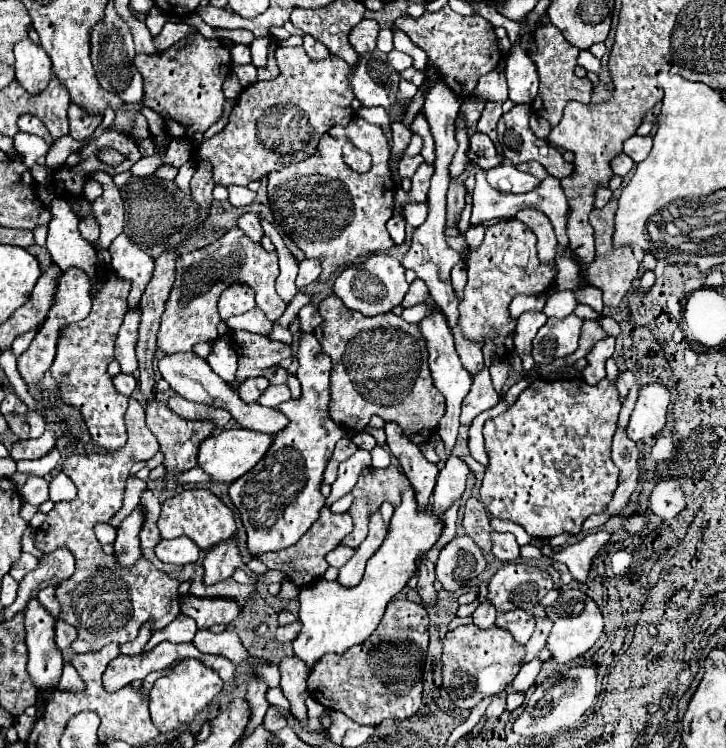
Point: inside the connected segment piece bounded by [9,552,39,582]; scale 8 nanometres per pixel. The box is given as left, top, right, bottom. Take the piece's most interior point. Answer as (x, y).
(27, 562)

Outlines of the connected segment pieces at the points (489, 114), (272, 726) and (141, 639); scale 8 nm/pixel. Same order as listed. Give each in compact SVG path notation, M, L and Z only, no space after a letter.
M487 102L487 106L485 106L483 114L481 114L479 122L477 122L477 130L479 130L479 132L483 132L483 134L487 134L493 142L497 140L497 132L495 132L497 122L499 122L499 118L503 116L501 106L503 106L501 102Z
M269 706L267 714L265 714L265 720L263 720L263 726L269 732L277 732L277 730L281 730L281 728L287 726L287 720L285 720L285 716L275 706Z
M143 626L143 628L141 628L141 632L139 632L139 636L137 636L133 642L121 644L121 646L119 646L121 654L127 654L127 656L137 656L137 654L141 654L143 646L147 644L147 640L149 640L149 636L151 636L151 632L149 632L149 630L151 630L149 626Z

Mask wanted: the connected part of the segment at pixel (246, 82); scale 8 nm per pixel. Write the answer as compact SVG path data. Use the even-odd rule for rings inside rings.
M252 64L233 65L233 72L237 75L243 88L257 82L257 69Z

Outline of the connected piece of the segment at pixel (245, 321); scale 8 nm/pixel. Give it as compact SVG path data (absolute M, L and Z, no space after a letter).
M257 308L249 310L247 314L241 314L241 316L231 316L227 320L227 326L231 330L247 330L247 332L253 332L253 334L261 334L261 336L269 336L271 334L271 328L273 328L273 322L265 318L265 314Z

